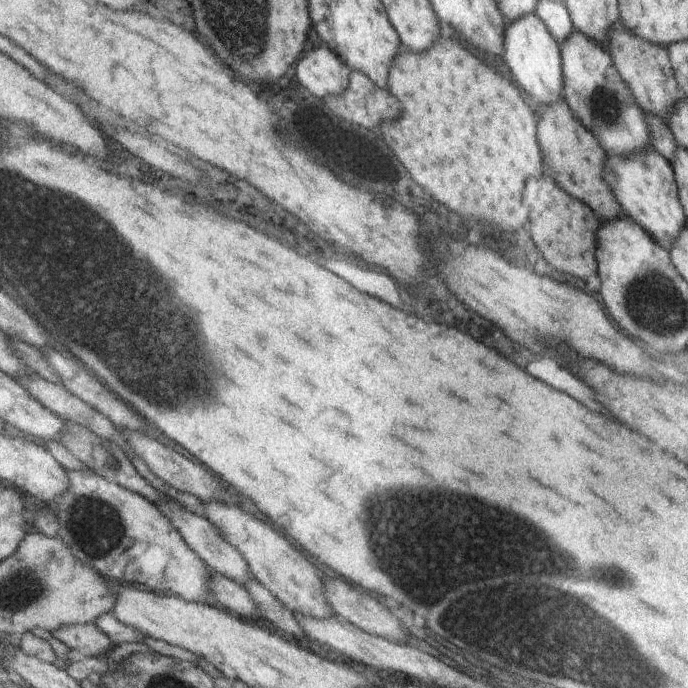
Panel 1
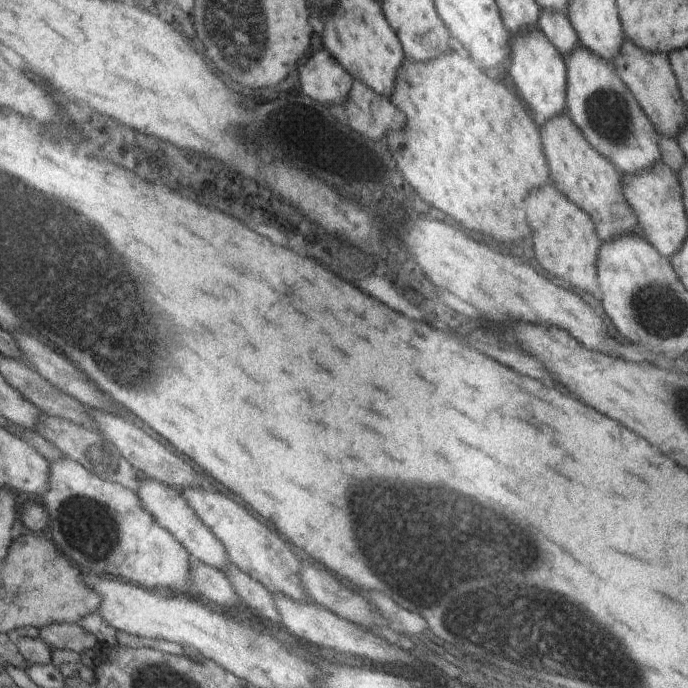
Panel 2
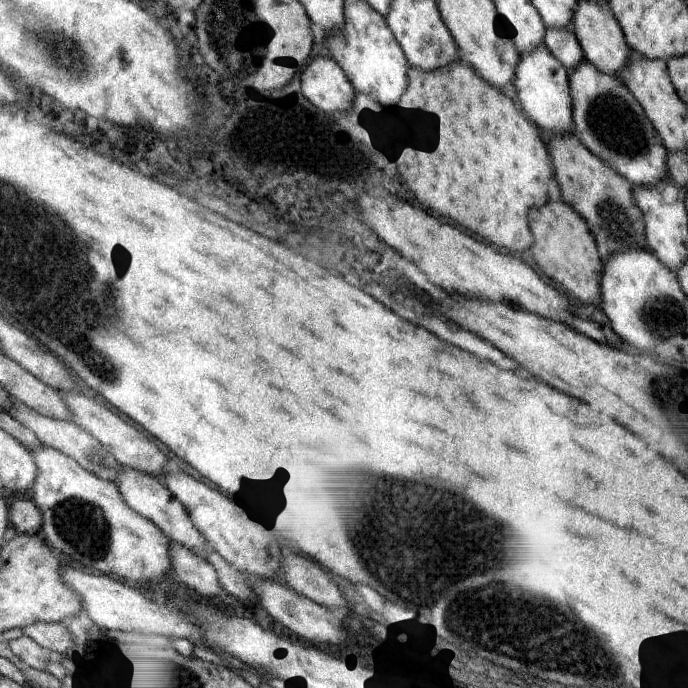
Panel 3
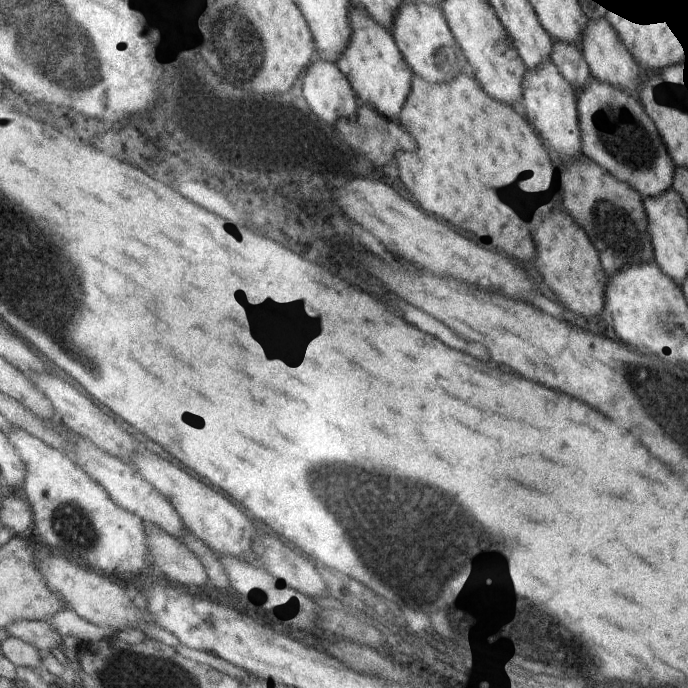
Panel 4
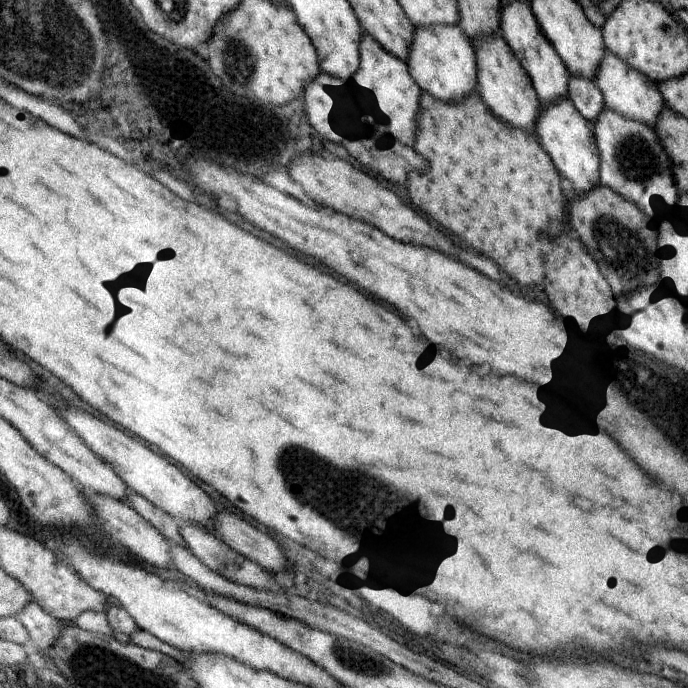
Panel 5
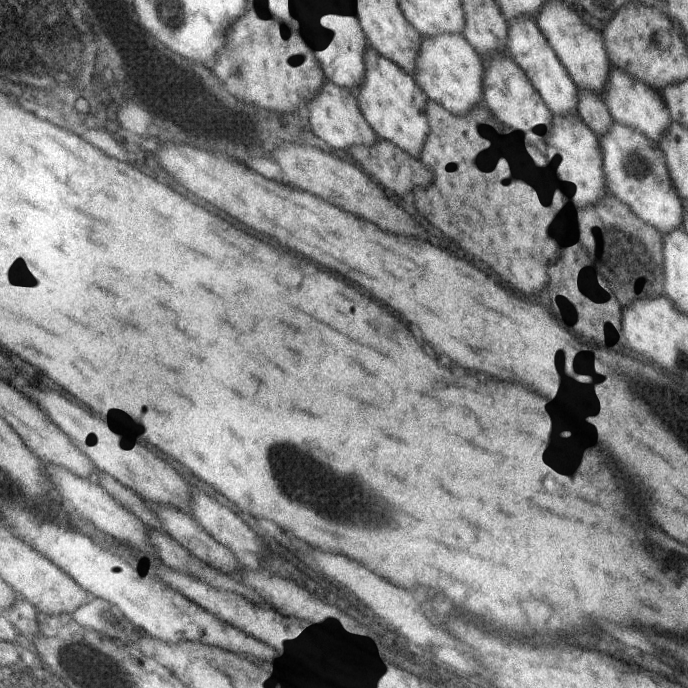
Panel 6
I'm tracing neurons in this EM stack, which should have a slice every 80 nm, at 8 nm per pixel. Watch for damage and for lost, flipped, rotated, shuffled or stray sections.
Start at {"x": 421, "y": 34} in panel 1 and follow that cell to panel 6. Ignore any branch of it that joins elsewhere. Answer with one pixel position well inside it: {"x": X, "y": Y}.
{"x": 451, "y": 71}

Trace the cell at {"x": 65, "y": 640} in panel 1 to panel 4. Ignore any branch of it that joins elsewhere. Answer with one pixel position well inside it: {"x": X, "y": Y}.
{"x": 42, "y": 634}

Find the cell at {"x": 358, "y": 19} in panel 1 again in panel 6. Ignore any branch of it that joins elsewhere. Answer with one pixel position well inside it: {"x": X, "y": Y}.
{"x": 395, "y": 104}

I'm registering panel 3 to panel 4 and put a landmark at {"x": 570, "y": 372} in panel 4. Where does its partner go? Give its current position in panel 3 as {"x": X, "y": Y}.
{"x": 570, "y": 372}

